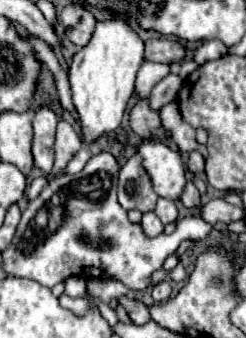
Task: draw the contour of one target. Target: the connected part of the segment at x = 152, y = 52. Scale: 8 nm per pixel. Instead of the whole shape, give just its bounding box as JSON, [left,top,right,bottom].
[146,38,184,64]

